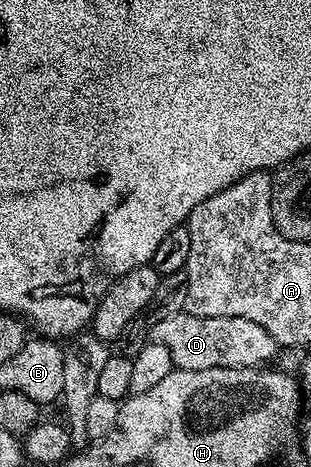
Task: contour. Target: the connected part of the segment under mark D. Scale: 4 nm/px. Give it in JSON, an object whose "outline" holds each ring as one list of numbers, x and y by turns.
{"outline":[[184,312,159,320,151,335,152,341,163,344,171,352,174,367,179,370,199,368,251,368,264,367,277,356,275,336,243,316,191,316]]}

